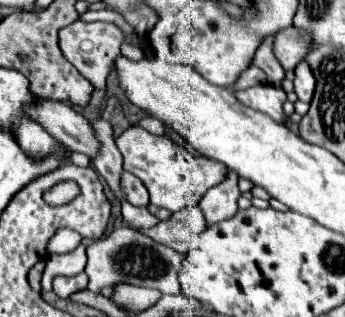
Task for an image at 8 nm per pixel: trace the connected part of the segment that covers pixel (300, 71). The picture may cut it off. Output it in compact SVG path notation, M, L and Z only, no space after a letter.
M301 62L295 68L295 94L299 96L301 102L311 102L313 92L315 92L315 76L313 76L309 64Z

